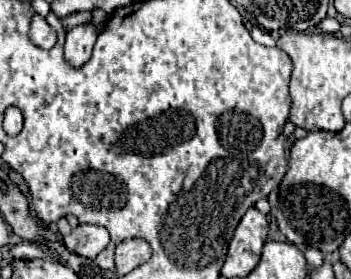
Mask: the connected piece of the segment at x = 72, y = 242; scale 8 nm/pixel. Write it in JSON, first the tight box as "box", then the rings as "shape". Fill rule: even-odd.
{"box":[64,223,110,259],"shape":[[[82,223],[72,233],[64,235],[64,247],[76,255],[82,255],[86,259],[94,259],[104,247],[108,247],[110,235],[106,227]]]}

